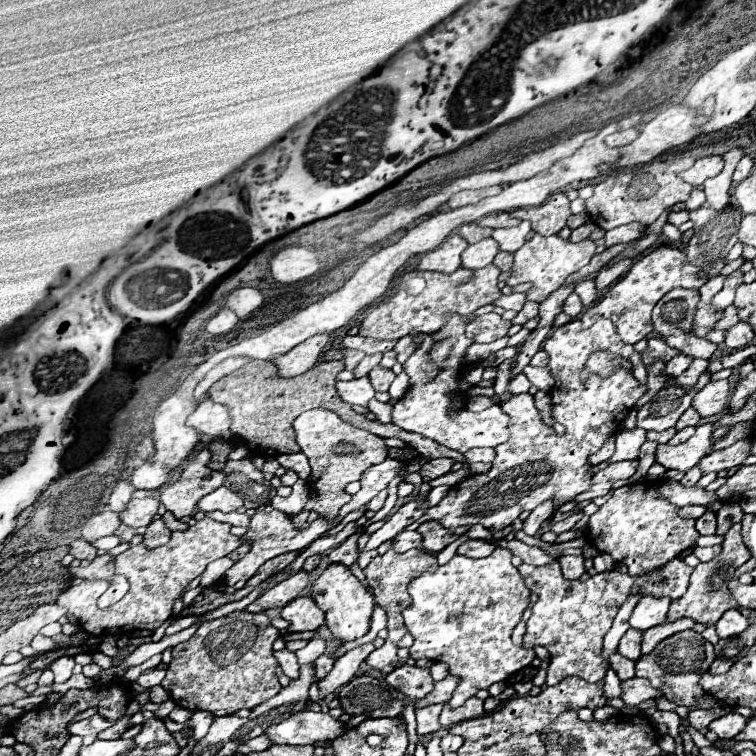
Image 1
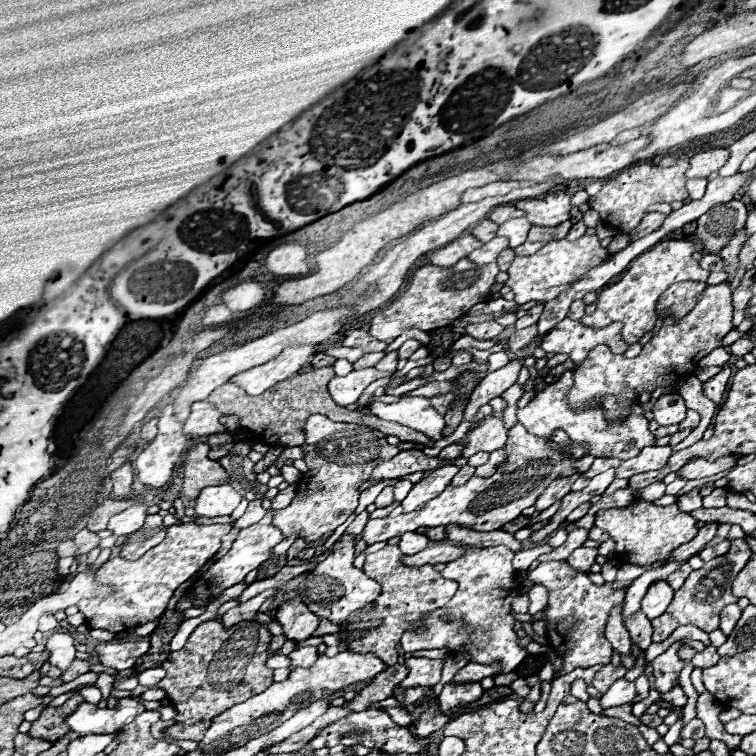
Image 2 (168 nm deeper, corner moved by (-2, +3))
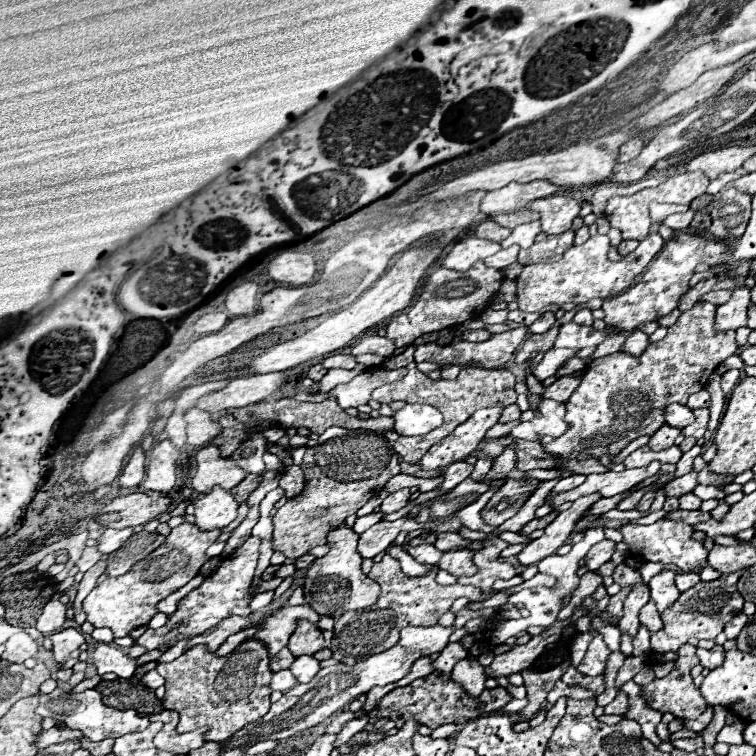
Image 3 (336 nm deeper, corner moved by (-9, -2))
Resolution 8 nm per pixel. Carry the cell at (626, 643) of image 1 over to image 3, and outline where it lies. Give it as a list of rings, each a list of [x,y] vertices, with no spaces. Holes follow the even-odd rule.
[[[649,602],[641,608],[639,620],[641,620],[641,626],[645,626],[649,632],[659,632],[663,628],[663,622],[661,622],[661,616],[655,608],[655,602]]]

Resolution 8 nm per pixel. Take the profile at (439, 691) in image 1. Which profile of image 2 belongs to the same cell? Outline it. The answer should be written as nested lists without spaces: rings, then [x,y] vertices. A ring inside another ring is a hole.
[[[468,663],[464,669],[460,669],[454,677],[454,683],[468,683],[468,681],[482,681],[484,677],[494,677],[496,671],[500,671],[500,667],[496,667],[496,663],[492,663],[492,667],[484,667],[480,663]]]

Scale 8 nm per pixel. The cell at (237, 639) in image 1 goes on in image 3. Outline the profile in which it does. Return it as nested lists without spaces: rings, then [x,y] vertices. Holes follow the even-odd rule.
[[[255,638],[241,642],[227,656],[217,656],[205,644],[197,644],[169,664],[157,664],[157,672],[165,678],[163,706],[181,716],[177,724],[179,734],[207,728],[203,734],[205,740],[223,742],[241,726],[263,718],[271,706],[269,682],[273,672],[269,668],[269,652]]]

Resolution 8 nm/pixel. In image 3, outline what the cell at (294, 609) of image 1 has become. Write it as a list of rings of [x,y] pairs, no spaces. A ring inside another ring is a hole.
[[[297,620],[297,628],[289,638],[287,646],[295,656],[303,654],[315,654],[317,650],[325,648],[325,640],[321,634],[321,628],[309,620]]]

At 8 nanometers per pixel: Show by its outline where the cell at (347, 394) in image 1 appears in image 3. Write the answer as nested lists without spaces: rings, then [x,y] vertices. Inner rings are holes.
[[[369,368],[355,376],[347,384],[339,384],[331,390],[331,394],[337,398],[337,404],[341,408],[357,408],[361,404],[367,404],[371,398],[371,392],[391,380],[397,380],[397,376],[385,368]]]

